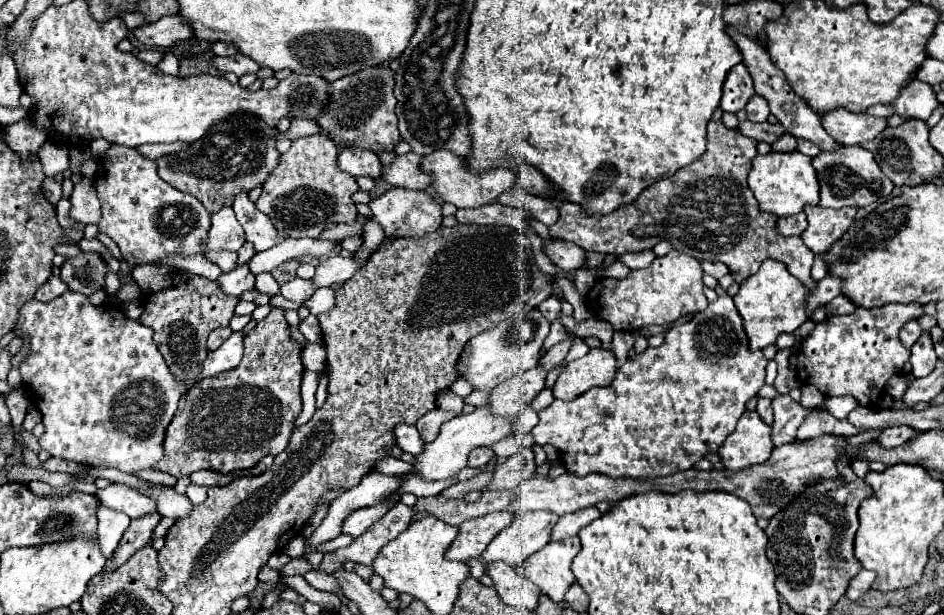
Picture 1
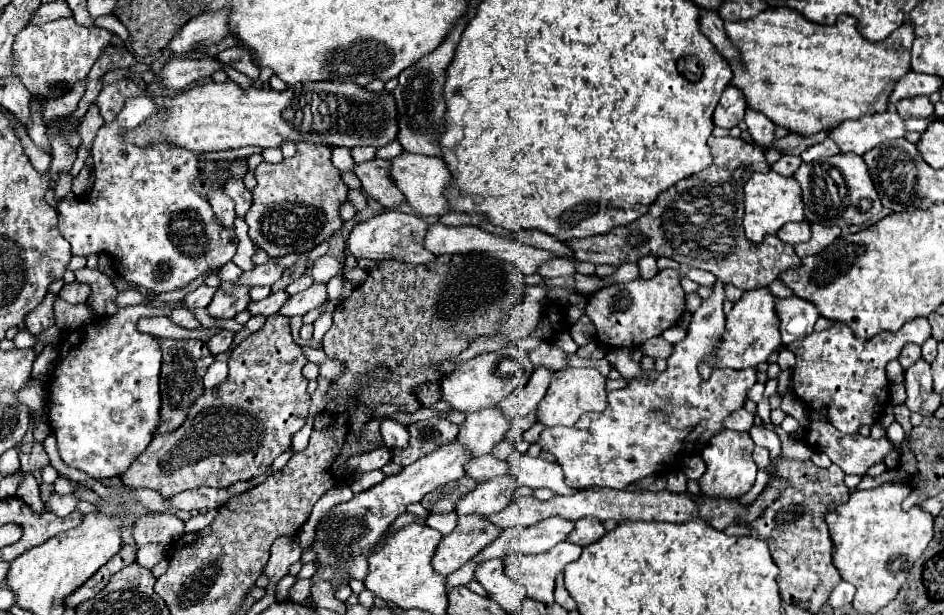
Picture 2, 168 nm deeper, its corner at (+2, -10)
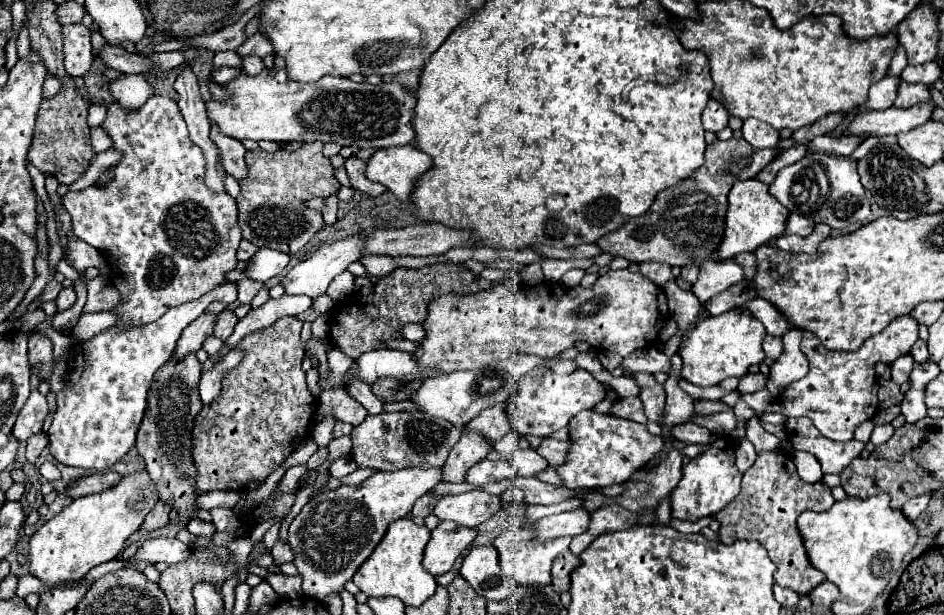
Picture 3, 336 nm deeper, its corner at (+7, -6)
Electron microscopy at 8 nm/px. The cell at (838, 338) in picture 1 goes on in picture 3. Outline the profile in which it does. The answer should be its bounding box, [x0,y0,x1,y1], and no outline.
[779,316,917,442]

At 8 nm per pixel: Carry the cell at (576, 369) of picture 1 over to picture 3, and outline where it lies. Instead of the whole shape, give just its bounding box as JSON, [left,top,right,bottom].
[507,366,605,438]

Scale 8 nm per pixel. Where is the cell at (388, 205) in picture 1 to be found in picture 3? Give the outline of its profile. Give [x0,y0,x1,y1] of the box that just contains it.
[281,236,363,300]

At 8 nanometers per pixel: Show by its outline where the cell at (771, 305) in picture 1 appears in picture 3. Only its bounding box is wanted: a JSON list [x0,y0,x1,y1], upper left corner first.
[677,312,765,386]

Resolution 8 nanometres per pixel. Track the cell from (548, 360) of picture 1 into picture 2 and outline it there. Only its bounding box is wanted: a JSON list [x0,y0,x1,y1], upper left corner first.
[498,366,554,418]

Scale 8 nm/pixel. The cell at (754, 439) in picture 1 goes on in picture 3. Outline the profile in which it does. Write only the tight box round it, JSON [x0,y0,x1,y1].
[671,436,743,522]

